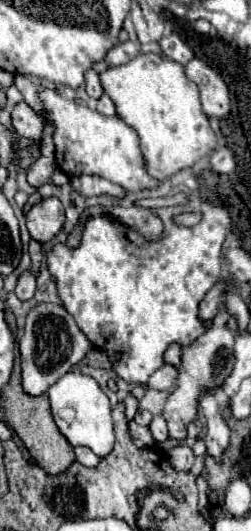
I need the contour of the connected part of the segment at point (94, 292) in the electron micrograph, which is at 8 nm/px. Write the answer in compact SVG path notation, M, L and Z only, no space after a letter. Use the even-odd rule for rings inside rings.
M193 195L185 205L157 207L151 211L163 221L163 233L157 241L143 239L135 229L125 227L111 217L91 215L83 227L81 243L75 249L69 249L65 243L55 243L49 245L47 255L47 267L57 283L63 307L75 317L79 329L87 335L91 345L109 355L111 371L115 371L123 381L141 385L143 389L147 389L151 373L163 365L163 353L171 343L185 347L207 331L203 319L199 317L199 303L221 277L221 249L225 235L231 229L231 215L225 207ZM183 207L197 207L203 213L199 225L177 227L173 223L173 215L181 213Z

